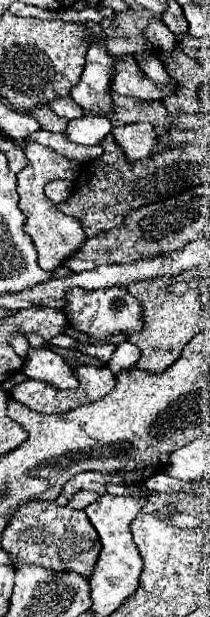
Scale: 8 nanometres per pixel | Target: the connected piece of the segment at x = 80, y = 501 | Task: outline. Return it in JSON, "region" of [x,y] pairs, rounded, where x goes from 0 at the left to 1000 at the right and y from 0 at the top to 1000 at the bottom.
{"region":[[[386,794],[386,797],[367,797],[367,801],[338,807],[338,814],[329,814],[319,820],[348,823],[348,827],[405,827],[405,820],[443,817],[462,807],[471,807],[471,801],[424,797],[424,794]]]}

